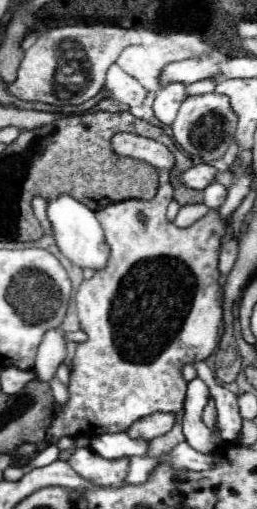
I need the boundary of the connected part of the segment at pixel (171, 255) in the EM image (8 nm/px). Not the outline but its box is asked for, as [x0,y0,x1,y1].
[46,132,224,444]

